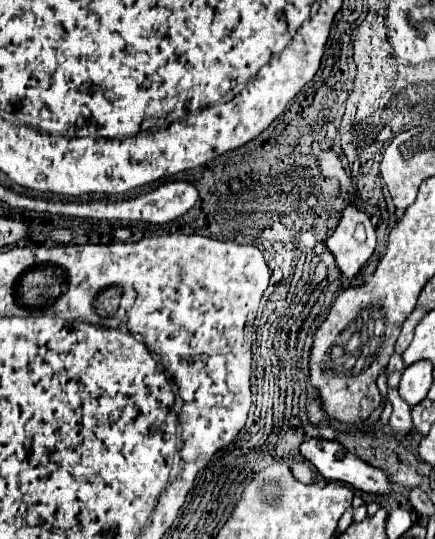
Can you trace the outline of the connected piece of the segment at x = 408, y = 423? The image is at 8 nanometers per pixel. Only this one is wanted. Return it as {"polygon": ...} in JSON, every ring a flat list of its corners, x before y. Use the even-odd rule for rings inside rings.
{"polygon":[[389,387,387,399,393,403,393,417,389,419,389,423,393,425,395,435,397,435,399,439,401,439,401,437,407,437,407,433,409,433,411,427,413,427,413,421,411,421,411,407,399,397,397,387]]}

